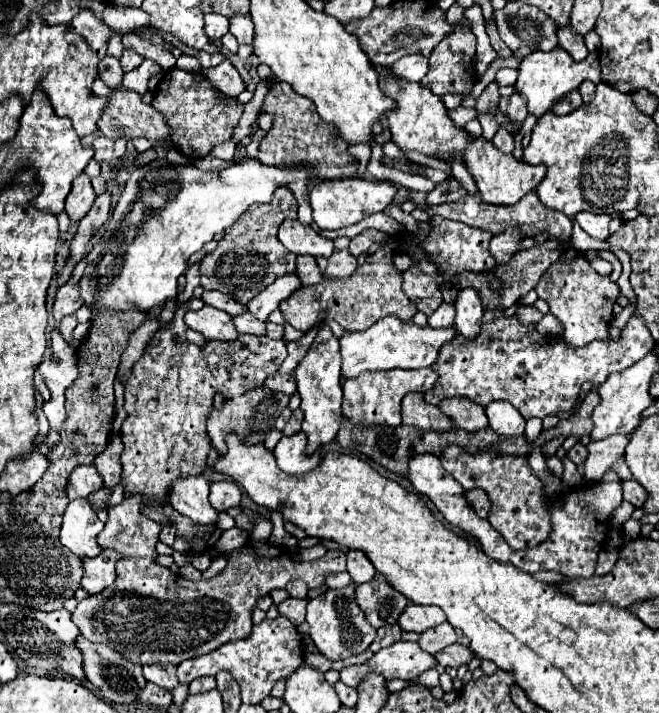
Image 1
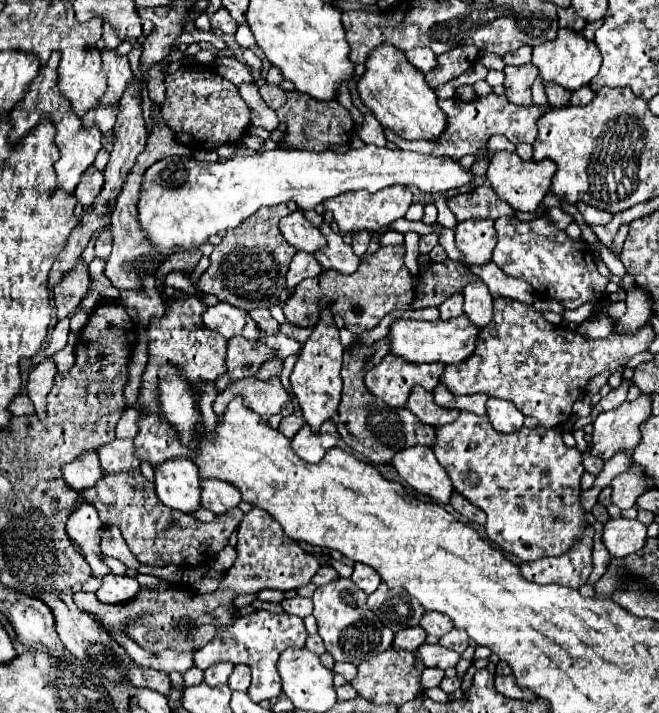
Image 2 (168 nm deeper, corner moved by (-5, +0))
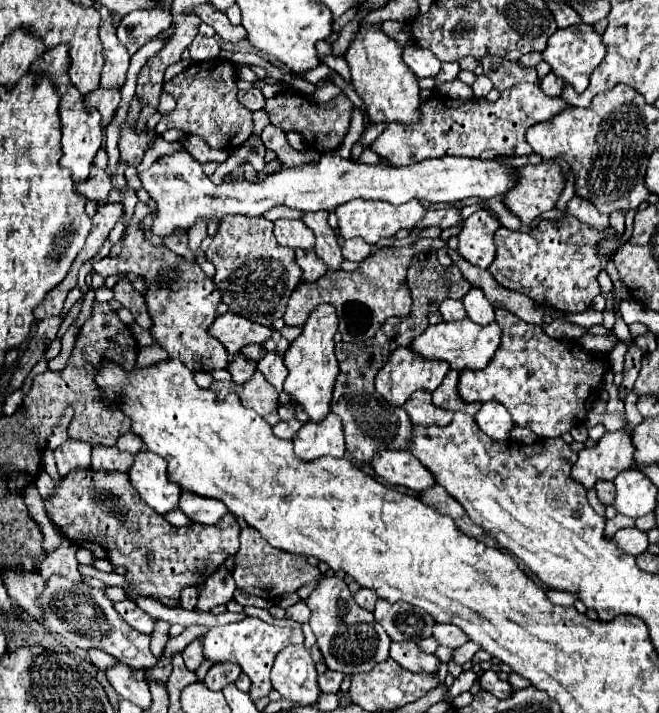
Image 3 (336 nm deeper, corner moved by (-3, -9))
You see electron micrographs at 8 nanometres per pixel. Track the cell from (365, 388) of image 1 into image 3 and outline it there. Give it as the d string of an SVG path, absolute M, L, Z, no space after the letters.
M410 345L408 347L398 347L390 359L384 363L384 367L378 371L376 375L376 391L392 405L402 405L404 401L408 401L408 397L418 391L418 389L426 389L426 391L434 391L438 387L438 383L446 377L448 373L448 363L444 361L434 361L434 359L420 359L420 355L416 355Z

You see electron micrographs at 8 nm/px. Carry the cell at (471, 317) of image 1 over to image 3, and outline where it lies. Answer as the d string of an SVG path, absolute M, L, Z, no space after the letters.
M472 287L466 295L464 295L464 305L466 305L466 313L472 321L476 321L478 325L486 325L494 321L494 307L492 303L486 299L484 291L478 287Z

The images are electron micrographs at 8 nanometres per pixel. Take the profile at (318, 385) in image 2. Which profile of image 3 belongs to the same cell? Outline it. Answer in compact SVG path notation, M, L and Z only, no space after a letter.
M322 303L316 307L306 323L302 325L302 333L290 343L284 353L284 365L288 369L288 377L284 381L284 391L308 413L310 421L320 421L330 413L330 399L334 381L338 375L338 361L334 355L334 333L338 331L338 317L332 303Z

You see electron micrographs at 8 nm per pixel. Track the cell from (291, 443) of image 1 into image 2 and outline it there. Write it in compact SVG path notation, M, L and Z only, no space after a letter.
M332 420L324 422L318 434L312 434L310 426L302 426L302 430L292 438L292 450L306 462L320 462L320 458L336 446L338 432Z

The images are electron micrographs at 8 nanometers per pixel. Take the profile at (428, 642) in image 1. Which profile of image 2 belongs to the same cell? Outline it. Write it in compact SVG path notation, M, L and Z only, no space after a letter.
M454 628L454 630L450 630L448 634L444 634L438 644L444 646L444 648L454 650L454 652L458 652L458 654L462 654L462 652L466 650L466 646L468 646L468 636L466 636L466 632Z

